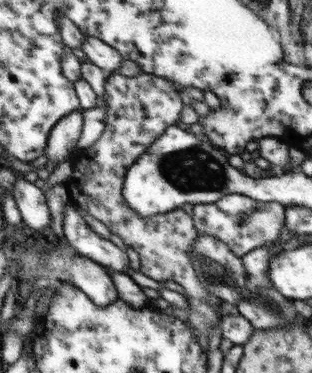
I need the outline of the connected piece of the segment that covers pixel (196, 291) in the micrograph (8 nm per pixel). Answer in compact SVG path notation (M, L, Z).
M141 72L137 77L124 77L120 74L111 74L105 80L104 97L101 103L106 105L106 120L105 129L99 136L97 142L89 147L91 154L87 155L85 161L73 159L73 173L69 181L64 186L70 191L74 202L80 203L83 211L95 219L99 219L104 223L111 233L119 235L126 245L134 249L140 257L140 272L158 282L174 281L180 284L185 291L185 299L189 303L187 310L190 323L190 329L194 331L194 336L203 335L205 339L209 339L209 329L211 325L217 325L219 328L220 319L217 316L218 307L209 305L207 299L211 294L207 289L203 288L203 284L195 273L192 263L191 251L194 249L194 244L197 237L195 225L192 216L187 214L182 208L176 209L173 212L164 214L155 214L151 219L140 216L127 203L123 195L124 180L126 173L131 167L150 149L150 145L154 143L160 135L171 125L178 122L183 109L183 101L179 99L177 90L173 89L165 79L156 77L155 75L147 75Z

